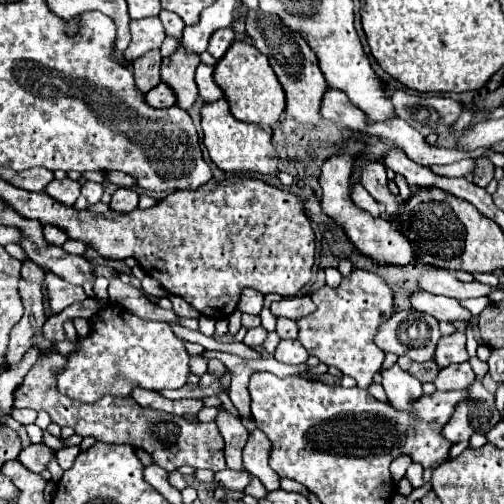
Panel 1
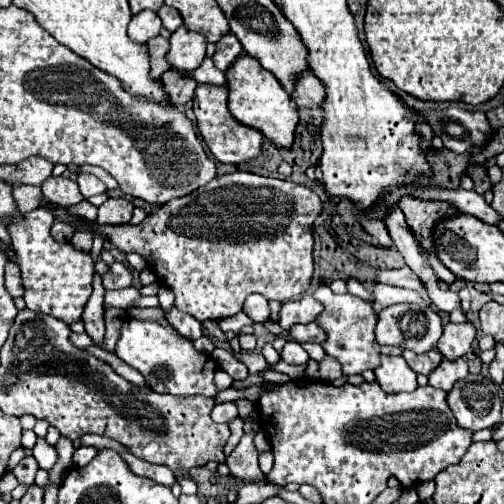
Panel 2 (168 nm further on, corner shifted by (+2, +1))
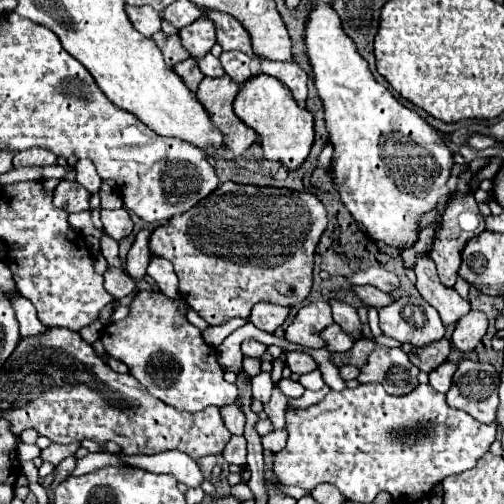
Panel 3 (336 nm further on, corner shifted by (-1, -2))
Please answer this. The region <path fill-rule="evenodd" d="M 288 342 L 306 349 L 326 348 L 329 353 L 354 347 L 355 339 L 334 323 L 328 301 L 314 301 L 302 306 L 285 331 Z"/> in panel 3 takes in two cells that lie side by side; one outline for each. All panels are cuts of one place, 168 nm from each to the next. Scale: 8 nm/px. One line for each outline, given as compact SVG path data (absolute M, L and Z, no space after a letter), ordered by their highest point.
M314 301L298 310L286 328L285 338L306 349L320 349L325 345L320 339L321 331L332 323L334 319L328 301Z
M335 323L330 324L325 330L321 331L320 339L325 343L323 347L329 353L349 351L355 344L355 339L342 331L341 326L337 326Z

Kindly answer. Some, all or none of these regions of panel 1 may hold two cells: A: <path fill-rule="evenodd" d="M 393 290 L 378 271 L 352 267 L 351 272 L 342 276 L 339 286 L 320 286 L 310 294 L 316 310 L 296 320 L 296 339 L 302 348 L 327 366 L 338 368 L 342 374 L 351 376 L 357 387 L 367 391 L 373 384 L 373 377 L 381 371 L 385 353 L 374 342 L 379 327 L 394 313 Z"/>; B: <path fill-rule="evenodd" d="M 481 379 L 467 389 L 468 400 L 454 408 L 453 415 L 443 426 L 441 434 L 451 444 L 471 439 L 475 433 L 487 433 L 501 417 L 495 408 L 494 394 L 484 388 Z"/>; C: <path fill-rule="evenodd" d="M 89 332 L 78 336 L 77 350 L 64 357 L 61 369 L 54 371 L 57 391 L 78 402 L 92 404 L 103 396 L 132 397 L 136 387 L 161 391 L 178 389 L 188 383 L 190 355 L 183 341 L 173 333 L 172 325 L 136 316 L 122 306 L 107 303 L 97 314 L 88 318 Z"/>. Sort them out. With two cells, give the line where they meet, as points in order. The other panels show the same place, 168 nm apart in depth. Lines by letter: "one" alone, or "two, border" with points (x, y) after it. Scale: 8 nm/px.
A: one
B: one
C: one

